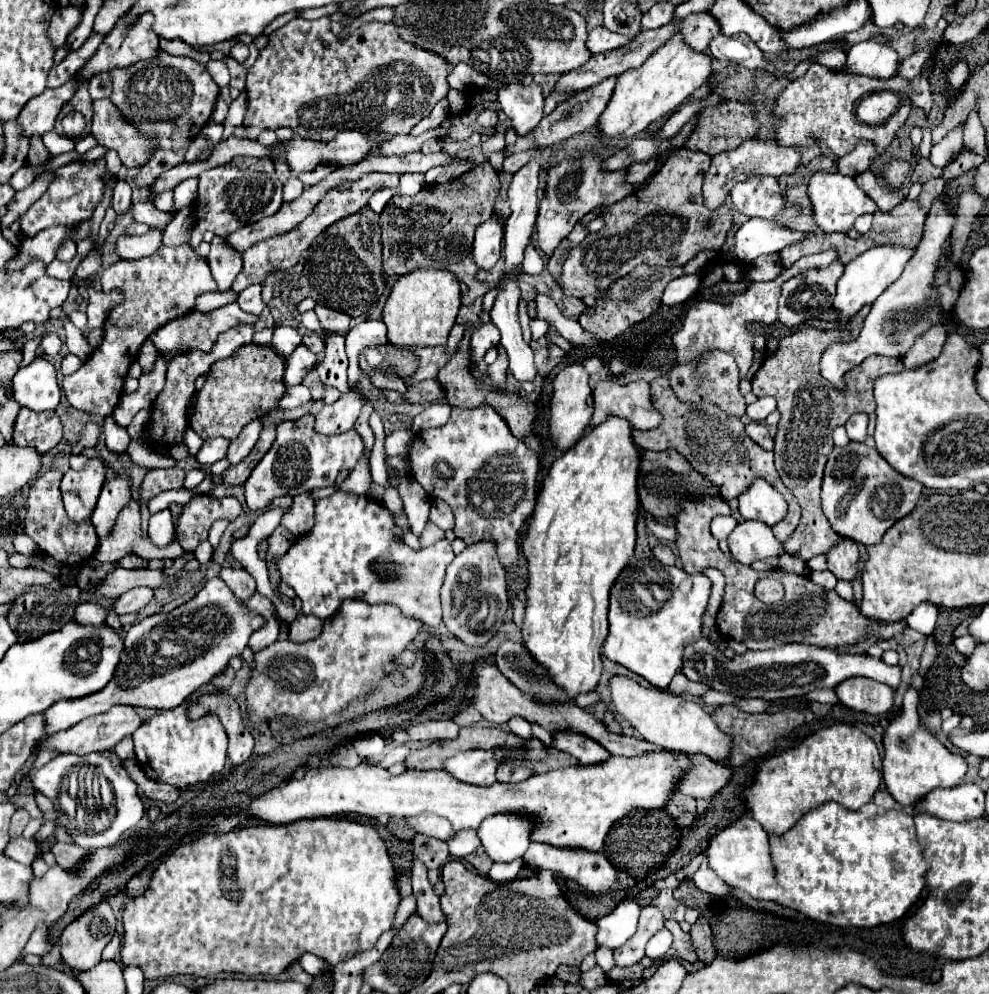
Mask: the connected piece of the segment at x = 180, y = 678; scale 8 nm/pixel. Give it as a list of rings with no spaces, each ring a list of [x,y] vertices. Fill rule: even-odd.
[[[210,578],[204,584],[204,588],[190,602],[186,602],[180,608],[176,608],[174,612],[170,612],[168,620],[164,624],[164,630],[168,630],[166,638],[170,638],[178,644],[192,642],[196,646],[188,660],[180,660],[174,656],[162,658],[156,652],[156,644],[154,644],[154,650],[148,652],[148,648],[150,648],[148,632],[152,632],[156,628],[156,624],[150,618],[136,622],[126,632],[124,658],[122,658],[120,666],[116,668],[112,682],[108,682],[108,686],[104,690],[100,690],[96,694],[88,694],[88,698],[60,700],[54,706],[50,706],[44,712],[46,736],[56,730],[66,730],[68,726],[74,726],[76,722],[80,722],[88,716],[102,714],[108,708],[112,708],[114,704],[148,706],[148,708],[158,708],[158,710],[178,706],[174,702],[184,702],[184,698],[188,698],[188,694],[192,694],[192,690],[200,688],[202,684],[212,680],[214,674],[222,672],[228,666],[230,656],[240,654],[236,648],[232,648],[232,646],[236,646],[236,642],[240,642],[242,650],[244,650],[244,646],[248,644],[248,638],[250,638],[252,630],[256,630],[256,626],[260,626],[260,618],[256,618],[256,614],[248,614],[248,610],[244,610],[242,602],[236,600],[236,596],[230,592],[230,588],[220,578]]]

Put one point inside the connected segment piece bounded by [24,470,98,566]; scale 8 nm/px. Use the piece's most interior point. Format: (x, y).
(46, 523)

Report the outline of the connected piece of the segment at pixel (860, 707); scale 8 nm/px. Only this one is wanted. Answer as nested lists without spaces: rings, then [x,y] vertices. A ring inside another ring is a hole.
[[[848,678],[836,688],[838,700],[852,710],[884,714],[894,706],[896,690],[872,678]]]

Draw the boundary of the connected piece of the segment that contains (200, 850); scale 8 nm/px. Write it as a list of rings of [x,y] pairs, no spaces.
[[[312,818],[312,820],[296,820],[290,824],[258,824],[248,828],[234,828],[228,834],[206,834],[192,844],[182,844],[176,848],[152,874],[148,890],[132,898],[124,908],[124,948],[122,962],[126,966],[138,966],[144,972],[144,978],[166,978],[172,974],[192,974],[192,976],[216,976],[220,972],[242,972],[246,976],[258,974],[280,974],[292,962],[298,960],[302,952],[312,952],[318,958],[328,960],[328,964],[336,966],[354,954],[370,950],[380,934],[388,930],[394,922],[398,906],[402,902],[398,888],[398,872],[396,866],[378,836],[378,832],[370,824],[340,820],[340,818]]]

